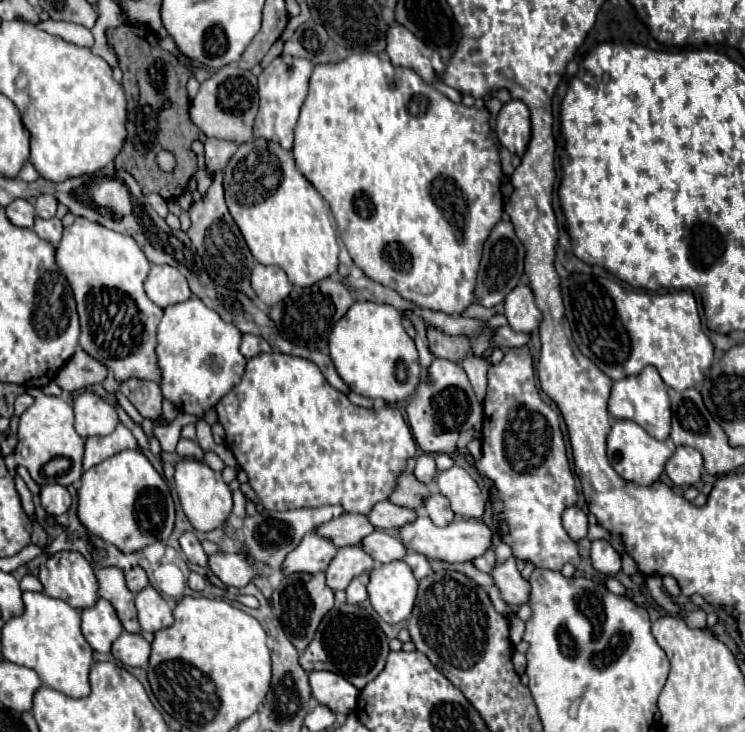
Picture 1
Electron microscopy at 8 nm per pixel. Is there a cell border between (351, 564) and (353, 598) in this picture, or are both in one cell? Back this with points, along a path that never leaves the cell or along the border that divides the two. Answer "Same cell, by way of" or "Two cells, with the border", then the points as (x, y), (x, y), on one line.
Two cells, with the border (345, 590), (350, 585), (350, 582), (356, 576), (359, 576), (364, 572), (370, 572)

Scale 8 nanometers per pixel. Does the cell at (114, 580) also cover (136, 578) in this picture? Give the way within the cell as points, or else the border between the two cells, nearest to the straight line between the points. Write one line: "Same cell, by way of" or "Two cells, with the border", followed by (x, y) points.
Two cells, with the border (125, 573), (126, 586), (128, 587), (128, 590), (130, 590), (130, 592), (134, 593), (135, 595)

